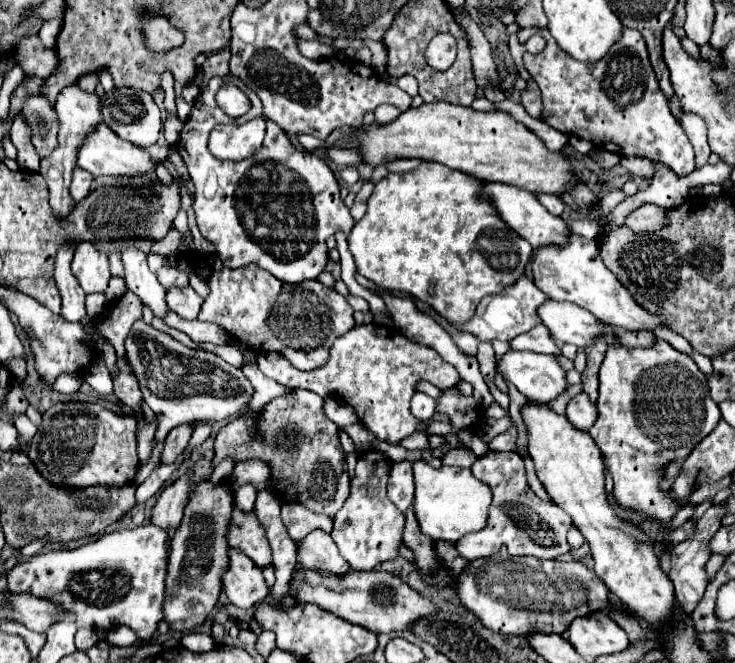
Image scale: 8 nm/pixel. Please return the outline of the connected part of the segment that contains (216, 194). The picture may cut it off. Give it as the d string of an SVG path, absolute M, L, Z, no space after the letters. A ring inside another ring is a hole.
M235 76L213 78L209 82L209 90L195 100L177 146L195 186L193 210L197 216L197 226L203 238L215 244L223 266L239 268L255 262L275 278L295 284L317 278L325 270L325 238L335 230L347 232L355 220L339 198L339 184L329 166L315 154L299 152L287 134L271 120L267 120L263 148L249 162L221 162L209 154L209 130L221 122L243 124L261 114L263 108L257 94L251 88L245 88L245 84L237 84ZM225 84L241 88L247 98L253 100L245 116L231 118L215 102L217 90Z

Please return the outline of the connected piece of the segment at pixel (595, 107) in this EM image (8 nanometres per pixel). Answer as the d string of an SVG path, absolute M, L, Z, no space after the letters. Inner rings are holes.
M523 28L519 32L519 42L525 44L533 34L541 34L547 40L547 46L541 54L525 52L523 64L539 84L543 96L543 122L563 134L579 136L597 148L619 156L661 160L677 176L689 176L695 170L693 148L681 124L671 114L663 92L659 92L641 32L623 28L621 38L595 64L583 64L571 58L559 48L553 36L549 36L547 28Z

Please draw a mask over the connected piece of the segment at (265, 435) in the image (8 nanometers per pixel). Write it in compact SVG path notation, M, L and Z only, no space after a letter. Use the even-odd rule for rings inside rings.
M304 389L273 398L257 414L255 436L249 434L245 416L233 418L215 436L213 466L225 458L233 458L235 464L245 460L263 460L271 468L271 492L279 502L297 502L311 512L327 514L333 518L349 496L349 474L345 470L345 454L341 448L337 450L339 426L325 416L323 401L321 396ZM313 448L325 456L293 456L295 452L307 454ZM335 452L337 456L333 456ZM329 454L333 456L333 468Z

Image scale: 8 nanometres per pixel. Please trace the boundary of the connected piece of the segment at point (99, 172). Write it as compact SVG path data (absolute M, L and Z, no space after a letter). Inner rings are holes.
M99 122L95 126L95 130L85 136L85 140L79 148L79 154L77 154L77 166L91 172L93 176L123 176L123 174L135 176L135 174L155 170L155 162L151 160L151 156L145 150L141 150L139 146L113 134L105 122Z

